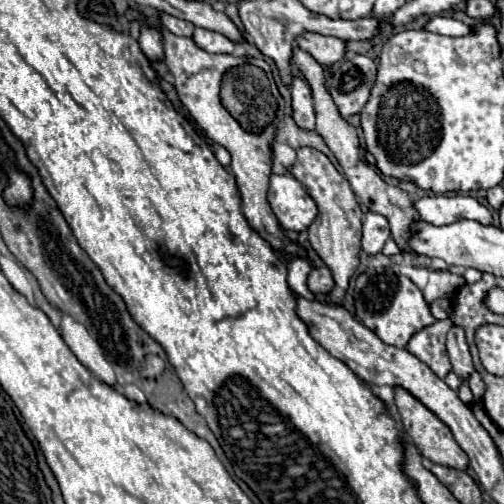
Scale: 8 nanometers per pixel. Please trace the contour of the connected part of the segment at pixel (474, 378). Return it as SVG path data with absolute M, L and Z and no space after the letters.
M477 371L471 373L471 377L469 377L469 387L471 387L473 395L475 395L475 401L481 401L481 395L483 395L483 381L481 381L481 375L479 375Z

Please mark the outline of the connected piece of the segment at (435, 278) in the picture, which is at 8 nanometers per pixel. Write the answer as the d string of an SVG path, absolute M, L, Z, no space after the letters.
M449 269L429 271L429 283L423 289L425 301L431 303L433 299L439 299L439 297L447 297L449 299L461 289L461 285L465 285L465 277L459 275L459 273L453 273Z

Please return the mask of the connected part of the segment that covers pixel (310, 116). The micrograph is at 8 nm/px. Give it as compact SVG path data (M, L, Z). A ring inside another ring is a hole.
M295 79L291 85L291 117L293 121L305 129L311 131L315 129L315 111L313 111L313 99L311 99L311 89L303 79Z

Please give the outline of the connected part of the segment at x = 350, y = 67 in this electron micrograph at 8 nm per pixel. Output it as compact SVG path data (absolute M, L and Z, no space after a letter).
M355 55L341 63L329 83L329 93L343 117L359 113L369 101L377 77L377 65L367 55Z

